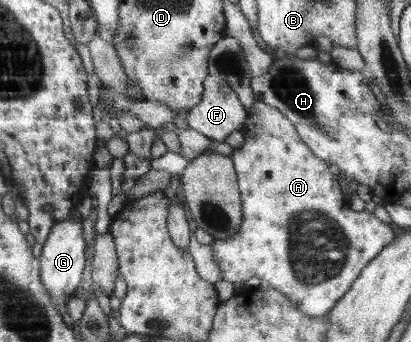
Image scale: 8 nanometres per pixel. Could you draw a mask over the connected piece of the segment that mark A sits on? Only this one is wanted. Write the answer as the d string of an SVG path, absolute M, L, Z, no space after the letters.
M255 100L246 112L246 119L239 129L243 143L230 155L243 218L238 231L229 239L212 240L210 243L212 259L220 269L220 280L247 285L266 281L269 288L286 296L290 305L302 315L326 316L337 299L348 291L363 267L382 251L382 247L392 243L394 233L388 223L381 222L370 212L348 209L336 177L330 174L328 165L300 141L287 117L260 100Z

